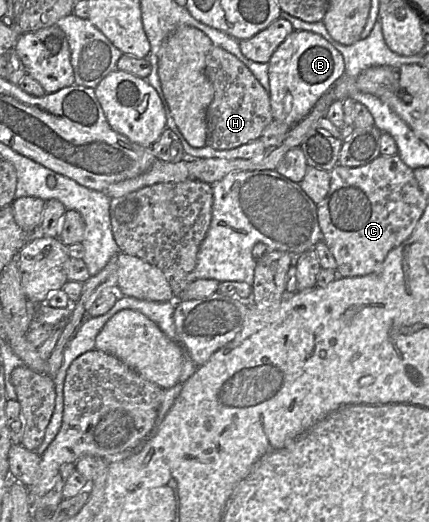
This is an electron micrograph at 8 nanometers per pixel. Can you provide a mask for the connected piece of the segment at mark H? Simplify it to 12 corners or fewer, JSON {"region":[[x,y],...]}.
{"region":[[219,46],[206,57],[214,89],[206,146],[258,139],[273,120],[269,92]]}

